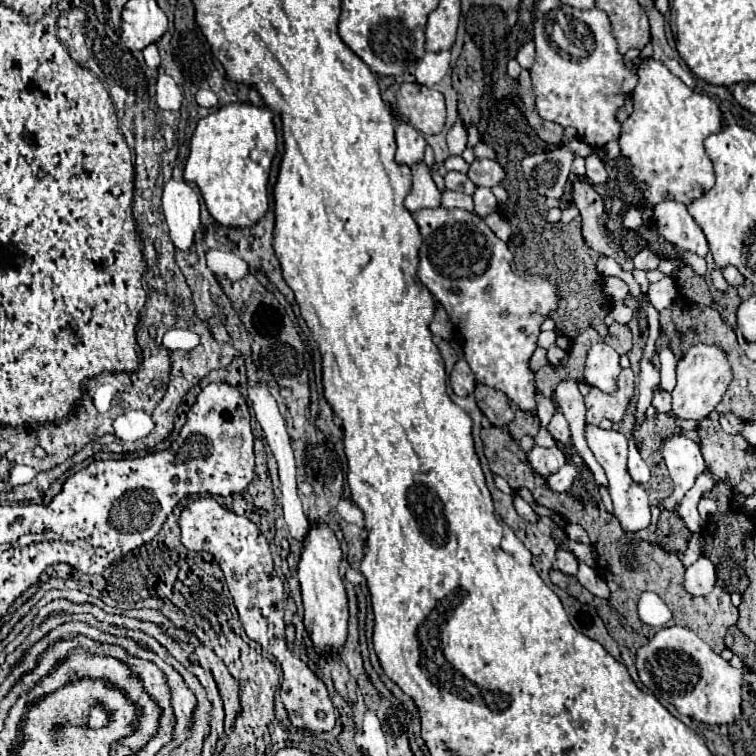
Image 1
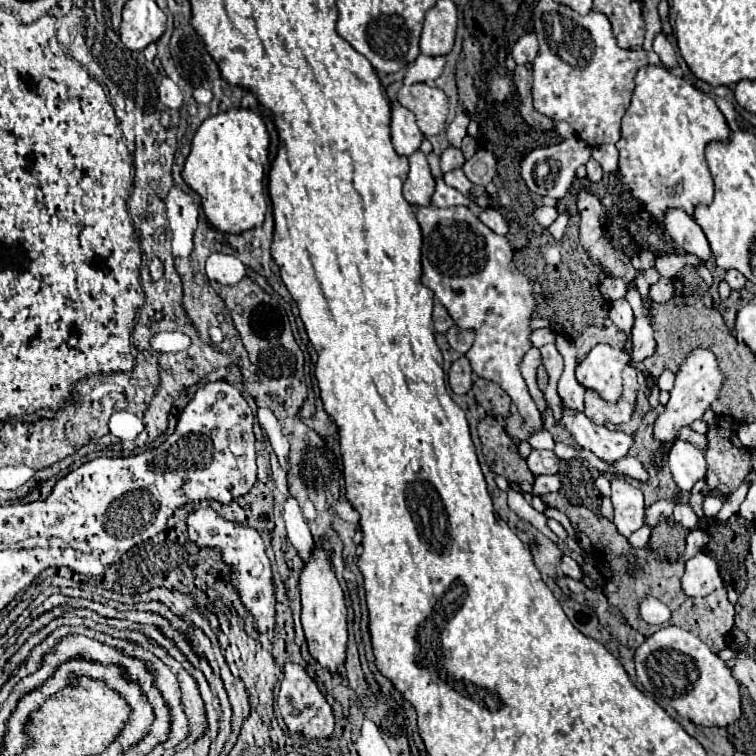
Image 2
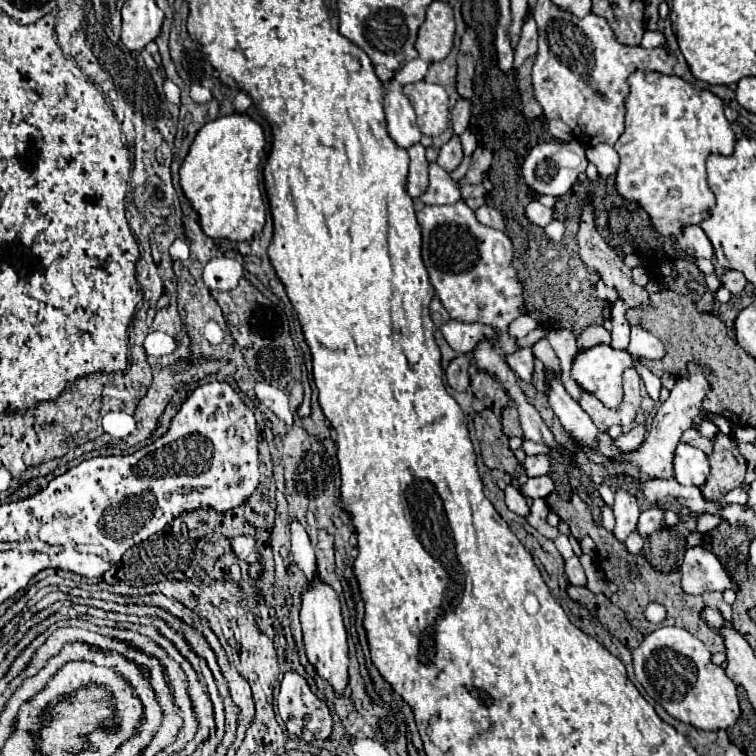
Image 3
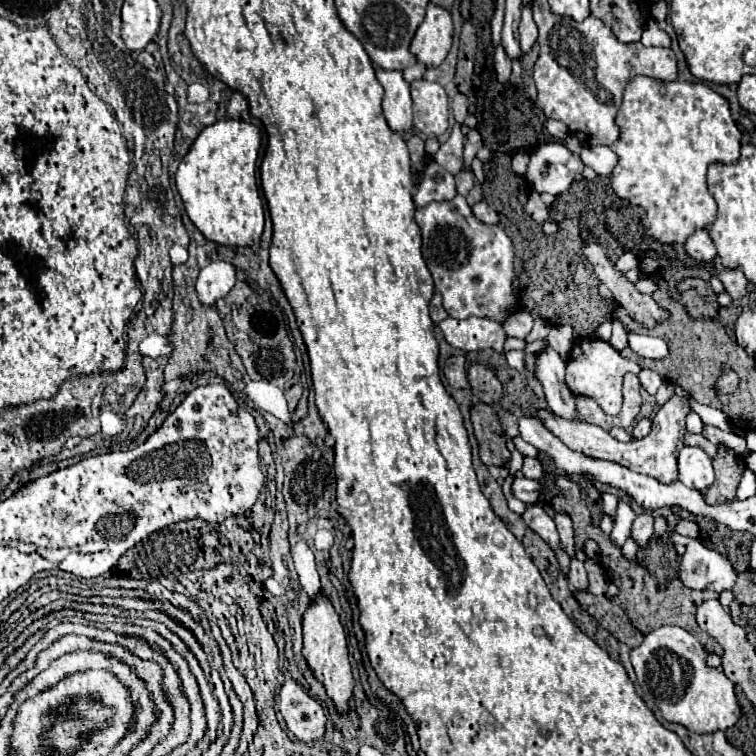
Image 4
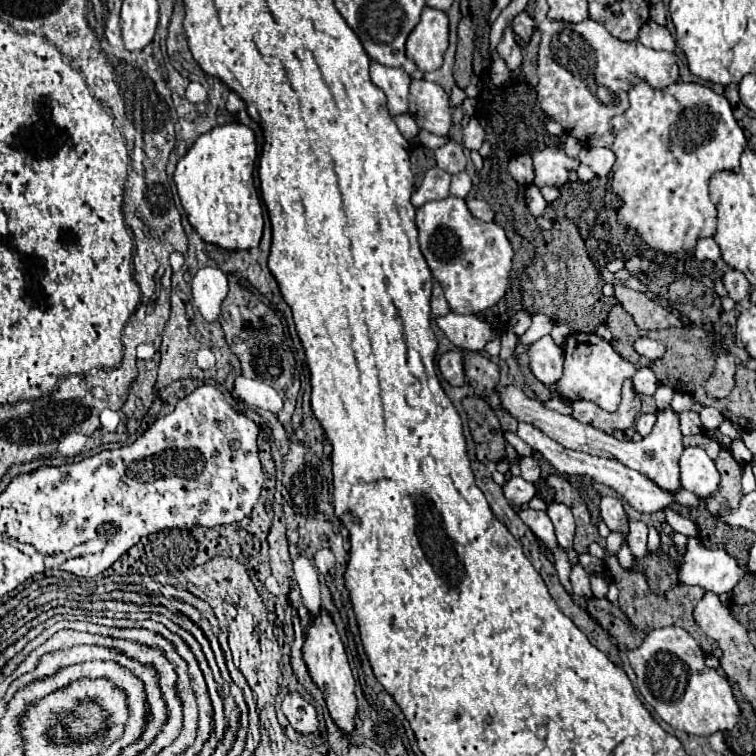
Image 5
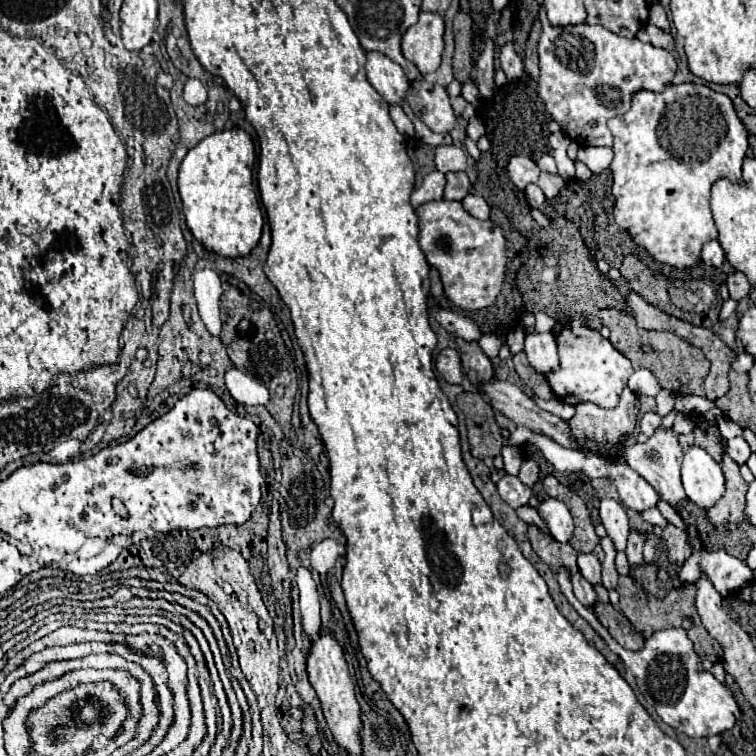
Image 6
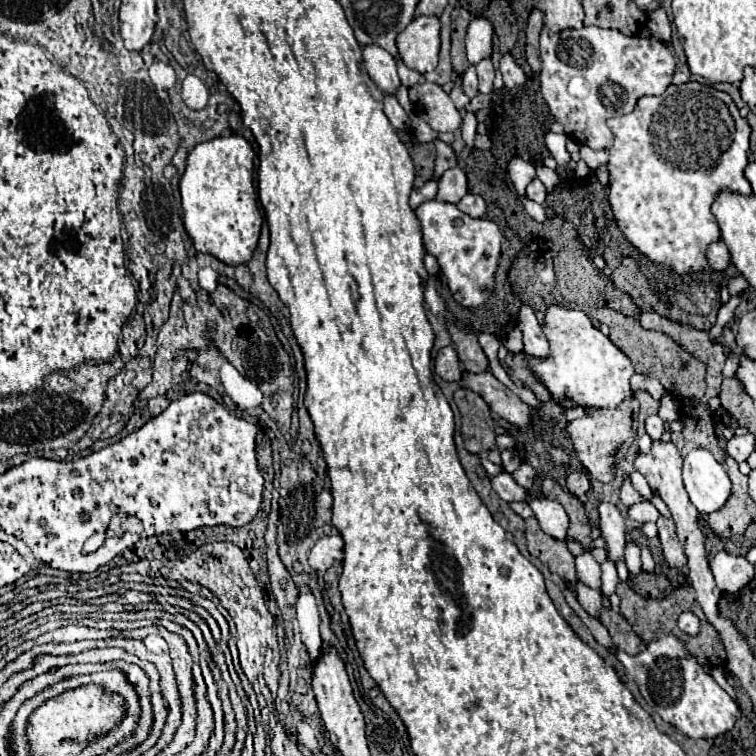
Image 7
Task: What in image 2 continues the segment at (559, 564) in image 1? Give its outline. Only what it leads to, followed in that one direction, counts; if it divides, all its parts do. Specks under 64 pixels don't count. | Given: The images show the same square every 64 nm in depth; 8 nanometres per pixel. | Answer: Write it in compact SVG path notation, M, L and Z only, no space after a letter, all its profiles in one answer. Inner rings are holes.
M562 556L562 562L560 562L560 572L562 574L566 574L566 576L570 576L570 578L576 578L576 580L580 580L582 578L582 570L580 570L580 566L570 558L570 556Z

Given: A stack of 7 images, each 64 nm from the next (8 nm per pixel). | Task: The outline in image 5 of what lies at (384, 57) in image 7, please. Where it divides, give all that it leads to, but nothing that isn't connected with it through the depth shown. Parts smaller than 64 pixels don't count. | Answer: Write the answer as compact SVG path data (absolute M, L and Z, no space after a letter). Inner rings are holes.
M372 62L370 78L378 88L384 90L388 98L386 106L392 118L408 114L408 86L412 78L402 68L386 68L378 62Z

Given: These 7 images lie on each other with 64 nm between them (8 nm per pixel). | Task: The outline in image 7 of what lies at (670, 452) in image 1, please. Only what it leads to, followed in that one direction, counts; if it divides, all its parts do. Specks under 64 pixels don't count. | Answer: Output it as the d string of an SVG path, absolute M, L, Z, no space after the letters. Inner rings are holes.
M696 448L684 458L682 478L692 504L702 514L718 510L728 500L730 478L724 466L704 448ZM630 542L626 546L624 560L626 560L626 566L630 570L630 576L636 576L640 572L640 546L636 542Z

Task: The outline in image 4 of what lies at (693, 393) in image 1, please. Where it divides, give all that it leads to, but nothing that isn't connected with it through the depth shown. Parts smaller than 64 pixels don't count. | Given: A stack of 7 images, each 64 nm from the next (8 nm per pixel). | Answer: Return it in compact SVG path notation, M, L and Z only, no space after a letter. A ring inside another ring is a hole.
M674 394L656 414L652 420L652 430L646 438L642 440L632 440L632 442L618 442L614 440L606 430L586 424L586 422L568 422L564 418L556 418L554 414L542 410L538 412L540 420L548 426L548 430L552 430L570 450L574 452L582 452L584 456L590 458L600 458L600 460L610 460L616 462L620 466L626 466L630 470L636 470L640 474L648 474L664 484L674 482L678 476L678 468L676 468L676 454L680 452L680 446L684 446L684 434L686 434L686 416L692 410L690 404L690 396L686 394Z

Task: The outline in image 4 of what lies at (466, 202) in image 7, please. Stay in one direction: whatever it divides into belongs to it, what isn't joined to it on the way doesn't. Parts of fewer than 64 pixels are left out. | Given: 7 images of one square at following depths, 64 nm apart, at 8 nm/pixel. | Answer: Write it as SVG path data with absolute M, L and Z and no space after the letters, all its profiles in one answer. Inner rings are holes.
M486 202L474 204L472 212L474 212L474 216L476 216L480 222L484 222L484 224L498 224L498 214L496 214L496 210L490 208Z

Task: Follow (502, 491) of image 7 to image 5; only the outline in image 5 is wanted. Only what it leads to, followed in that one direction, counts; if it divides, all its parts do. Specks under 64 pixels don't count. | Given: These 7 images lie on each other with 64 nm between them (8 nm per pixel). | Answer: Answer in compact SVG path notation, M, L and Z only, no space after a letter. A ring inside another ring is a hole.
M512 478L502 486L504 496L510 504L528 504L536 496L536 486L532 482L526 482L524 478Z

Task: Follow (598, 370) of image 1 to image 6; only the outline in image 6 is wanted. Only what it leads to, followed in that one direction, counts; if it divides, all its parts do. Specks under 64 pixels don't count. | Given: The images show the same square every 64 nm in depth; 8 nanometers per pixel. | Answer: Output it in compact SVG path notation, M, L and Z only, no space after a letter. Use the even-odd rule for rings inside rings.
M572 318L562 332L556 336L558 352L560 352L560 370L546 376L556 398L560 394L572 396L570 402L592 402L600 408L616 408L620 400L620 392L632 376L634 368L626 356L622 356L600 332L584 326L584 318Z

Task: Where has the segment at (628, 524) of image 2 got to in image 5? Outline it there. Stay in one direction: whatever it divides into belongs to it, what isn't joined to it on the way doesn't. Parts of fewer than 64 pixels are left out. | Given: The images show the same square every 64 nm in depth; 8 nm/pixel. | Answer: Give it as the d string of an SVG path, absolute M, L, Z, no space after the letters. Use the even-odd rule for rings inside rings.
M612 532L612 534L606 538L606 548L608 548L608 552L616 554L616 552L620 550L620 546L624 544L624 540L626 540L626 536L624 536L622 532Z

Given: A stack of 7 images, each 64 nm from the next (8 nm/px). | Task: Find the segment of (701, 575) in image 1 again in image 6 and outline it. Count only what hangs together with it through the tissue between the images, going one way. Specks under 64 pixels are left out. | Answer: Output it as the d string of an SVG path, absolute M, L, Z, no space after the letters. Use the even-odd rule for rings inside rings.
M704 548L700 552L694 550L690 558L682 564L678 578L680 582L694 584L696 572L704 574L722 596L736 592L740 586L752 580L752 570L746 566L746 562L730 556L724 550L714 552L708 552Z

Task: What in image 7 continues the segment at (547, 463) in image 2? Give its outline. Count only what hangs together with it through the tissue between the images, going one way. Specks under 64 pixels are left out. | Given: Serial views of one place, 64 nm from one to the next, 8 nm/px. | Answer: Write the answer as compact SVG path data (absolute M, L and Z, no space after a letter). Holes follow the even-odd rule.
M522 462L522 466L520 466L512 476L514 476L514 480L516 480L520 486L524 486L524 488L530 490L530 486L532 486L532 482L534 482L534 474L536 474L536 470L534 470L528 462Z

